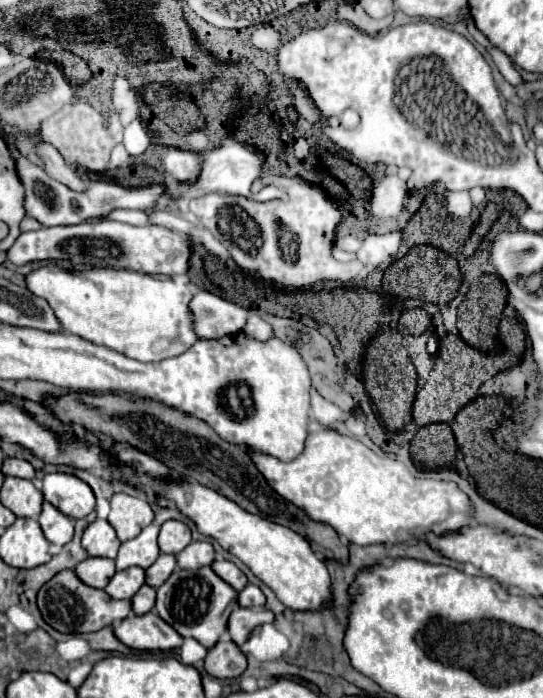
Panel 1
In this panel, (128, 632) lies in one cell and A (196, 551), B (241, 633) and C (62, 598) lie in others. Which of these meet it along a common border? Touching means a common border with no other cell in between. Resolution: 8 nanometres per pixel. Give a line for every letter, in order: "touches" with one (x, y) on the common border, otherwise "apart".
A: apart
B: apart
C: touches (121, 619)

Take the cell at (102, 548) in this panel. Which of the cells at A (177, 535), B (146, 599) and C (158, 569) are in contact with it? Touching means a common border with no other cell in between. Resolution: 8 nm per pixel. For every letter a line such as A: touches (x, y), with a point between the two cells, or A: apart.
A: apart
B: apart
C: apart

